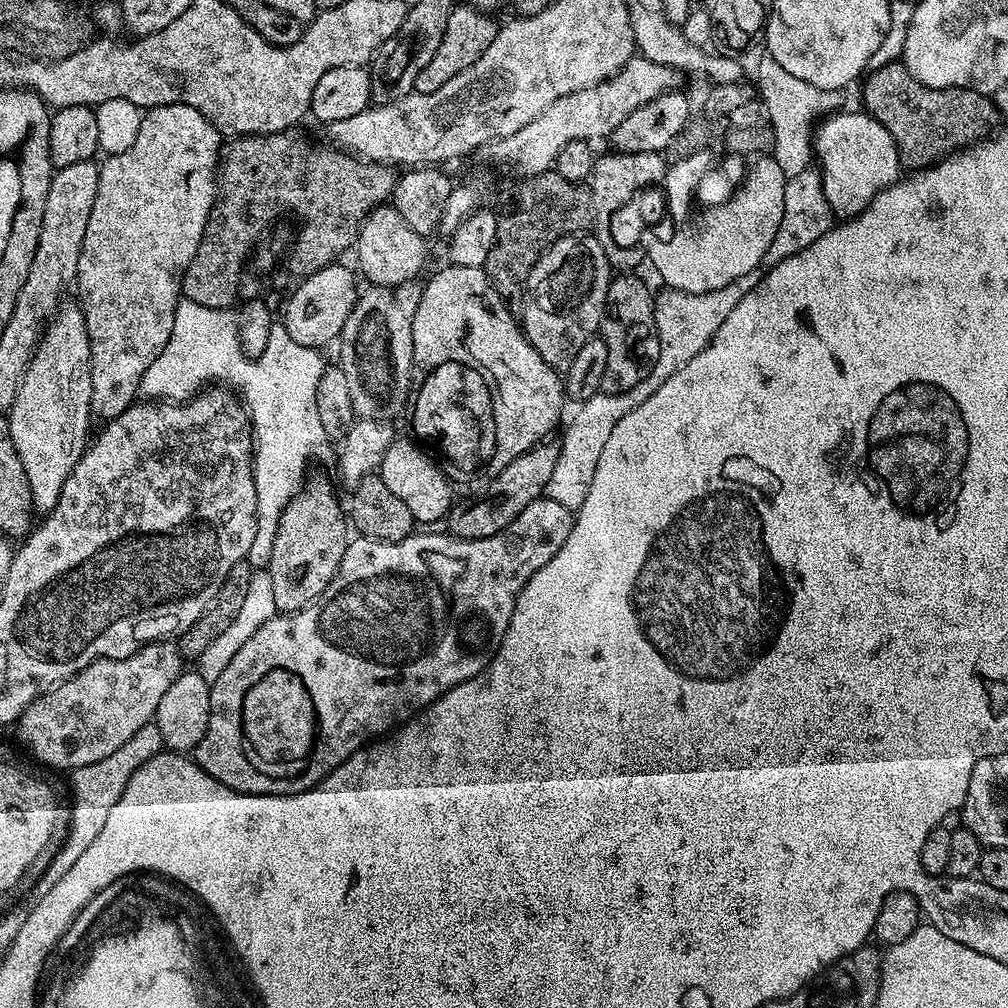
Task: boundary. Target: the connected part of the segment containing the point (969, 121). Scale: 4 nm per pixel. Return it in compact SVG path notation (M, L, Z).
M900 62L871 69L863 77L863 84L864 89L860 92L864 99L863 111L890 130L900 163L908 170L928 168L961 148L988 139L1002 120L999 110L992 105L991 95L969 88L926 86L911 76Z

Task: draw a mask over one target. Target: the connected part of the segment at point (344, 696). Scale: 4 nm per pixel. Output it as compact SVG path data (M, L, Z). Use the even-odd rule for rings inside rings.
M541 498L530 502L530 506L526 506L526 510L522 510L522 514L518 514L518 518L510 522L510 526L498 530L498 534L490 534L490 538L481 540L459 540L451 534L439 536L430 531L425 531L424 536L413 534L398 542L353 539L346 554L342 554L342 562L330 586L322 590L320 597L305 606L301 612L275 614L269 618L234 654L234 658L231 658L230 664L219 675L218 680L210 684L210 722L202 742L194 750L196 763L218 783L225 784L245 796L289 796L321 784L339 764L345 764L355 752L411 720L416 713L430 707L442 694L474 678L491 662L492 655L496 653L496 648L510 626L510 618L514 614L514 606L521 590L538 570L542 570L542 566L546 566L546 562L550 562L550 558L554 558L554 554L558 554L562 542L566 542L570 534L573 519L573 509Z

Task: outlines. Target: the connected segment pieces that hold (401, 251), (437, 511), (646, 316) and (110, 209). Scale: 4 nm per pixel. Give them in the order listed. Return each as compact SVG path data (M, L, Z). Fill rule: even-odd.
M379 206L360 223L360 232L356 235L354 253L360 263L359 275L365 276L368 284L394 286L407 280L415 280L424 262L424 240L421 233L410 230L402 219L402 214L391 206Z
M393 439L386 450L386 458L382 458L378 474L382 482L386 482L386 487L410 509L413 521L417 525L427 526L430 522L447 517L454 503L454 488L445 469L415 439L412 440Z
M620 274L611 281L604 303L598 335L606 342L606 370L600 379L599 391L618 394L638 386L650 374L660 353L660 339L656 333L654 292L632 274Z
M185 104L149 108L143 117L134 146L117 156L108 156L100 164L98 194L94 198L94 210L90 210L90 222L86 222L86 238L82 238L82 254L78 254L74 279L92 355L91 415L100 422L118 418L118 414L134 403L142 374L162 354L162 346L166 346L170 330L174 330L174 310L182 299L184 272L202 242L208 210L216 201L221 133L198 110Z

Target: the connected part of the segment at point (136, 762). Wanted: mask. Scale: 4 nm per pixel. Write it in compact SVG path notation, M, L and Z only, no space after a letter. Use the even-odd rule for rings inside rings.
M155 722L142 726L126 746L118 746L110 758L102 758L102 762L90 762L90 766L82 766L71 773L72 776L72 821L68 824L68 837L64 845L56 852L56 857L48 864L48 869L41 874L33 886L31 895L36 900L46 898L50 890L58 883L63 876L70 871L70 866L82 858L82 854L90 847L90 842L98 838L110 810L118 798L122 798L122 790L130 782L130 778L139 768L148 761L149 756L157 756L162 750L160 731Z

